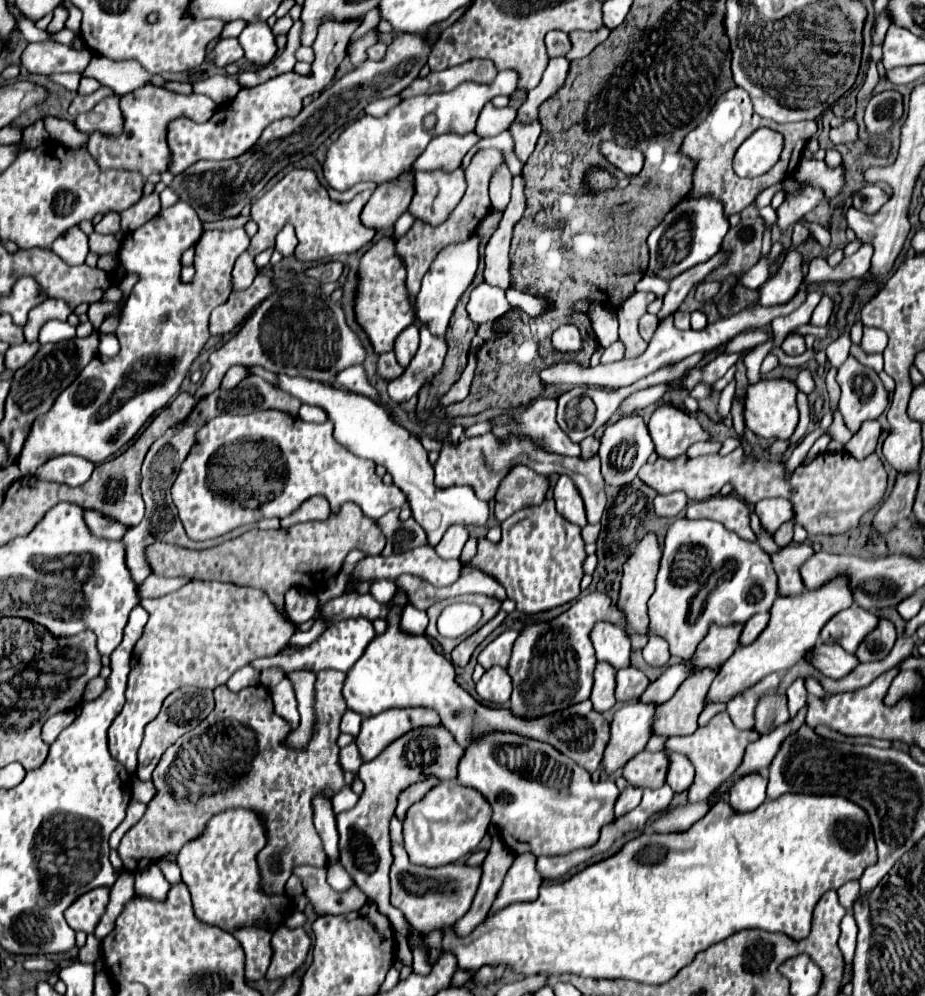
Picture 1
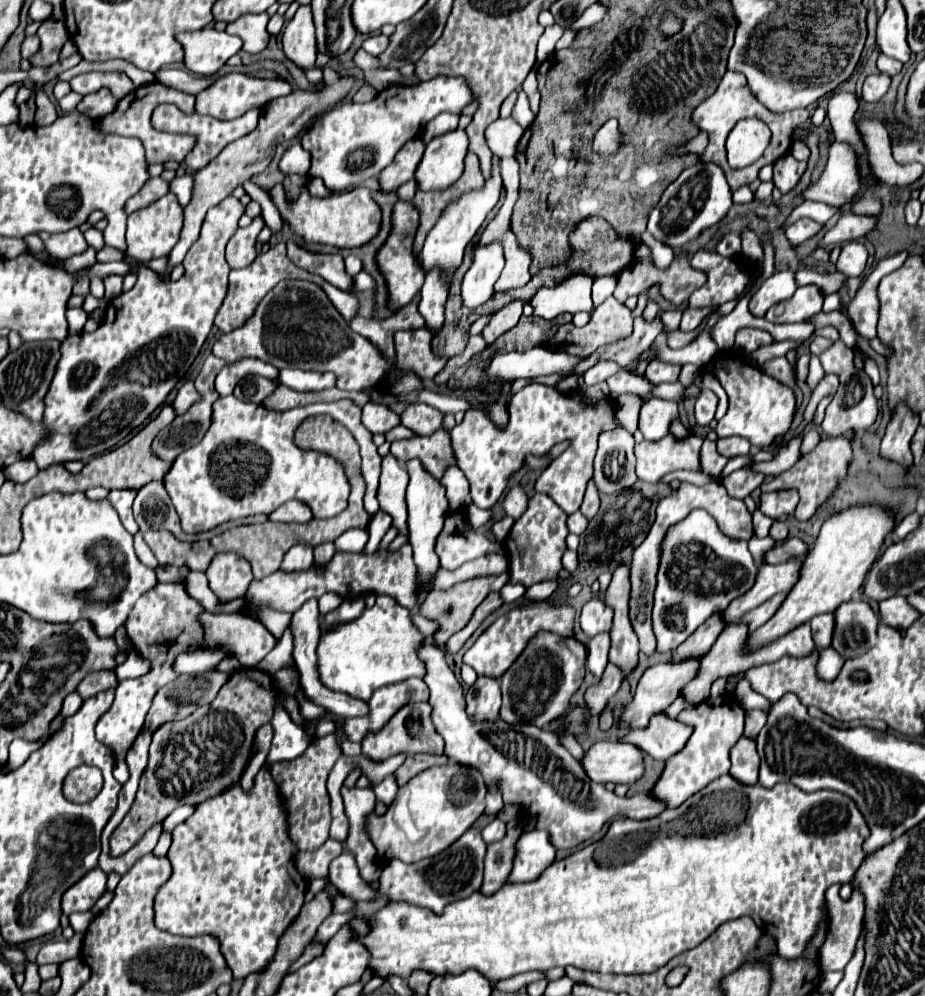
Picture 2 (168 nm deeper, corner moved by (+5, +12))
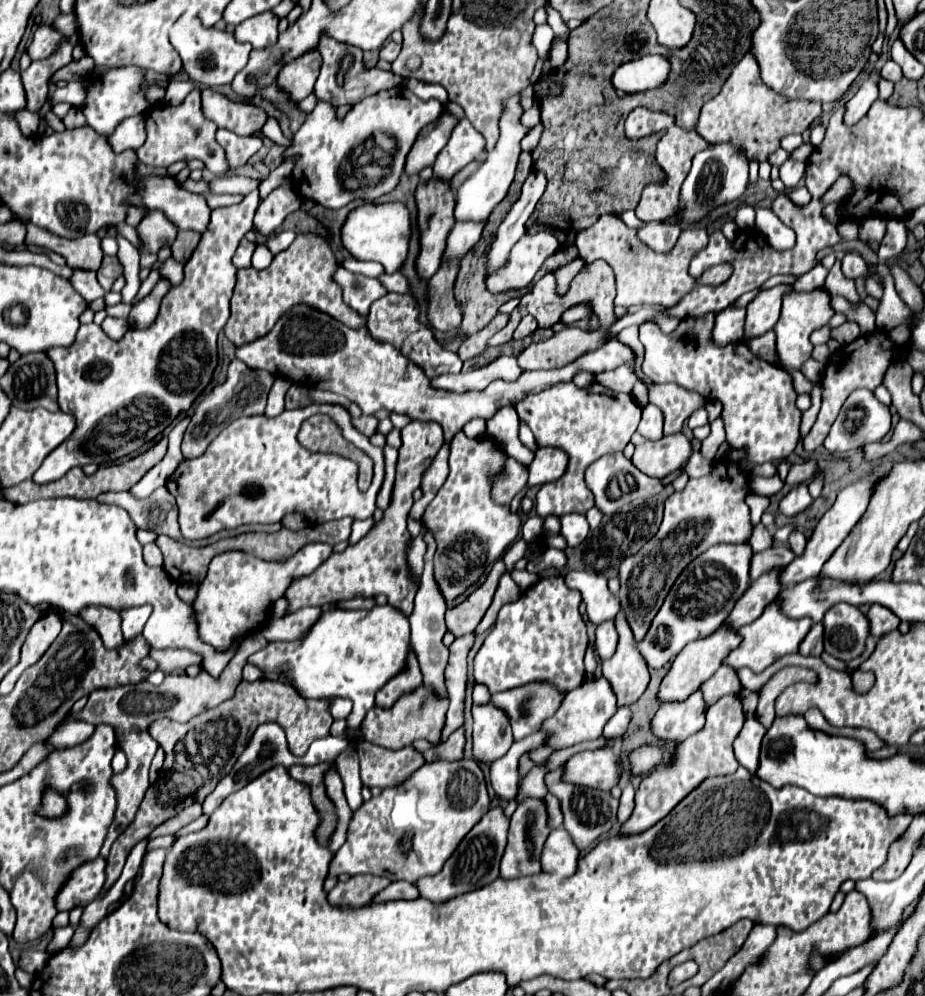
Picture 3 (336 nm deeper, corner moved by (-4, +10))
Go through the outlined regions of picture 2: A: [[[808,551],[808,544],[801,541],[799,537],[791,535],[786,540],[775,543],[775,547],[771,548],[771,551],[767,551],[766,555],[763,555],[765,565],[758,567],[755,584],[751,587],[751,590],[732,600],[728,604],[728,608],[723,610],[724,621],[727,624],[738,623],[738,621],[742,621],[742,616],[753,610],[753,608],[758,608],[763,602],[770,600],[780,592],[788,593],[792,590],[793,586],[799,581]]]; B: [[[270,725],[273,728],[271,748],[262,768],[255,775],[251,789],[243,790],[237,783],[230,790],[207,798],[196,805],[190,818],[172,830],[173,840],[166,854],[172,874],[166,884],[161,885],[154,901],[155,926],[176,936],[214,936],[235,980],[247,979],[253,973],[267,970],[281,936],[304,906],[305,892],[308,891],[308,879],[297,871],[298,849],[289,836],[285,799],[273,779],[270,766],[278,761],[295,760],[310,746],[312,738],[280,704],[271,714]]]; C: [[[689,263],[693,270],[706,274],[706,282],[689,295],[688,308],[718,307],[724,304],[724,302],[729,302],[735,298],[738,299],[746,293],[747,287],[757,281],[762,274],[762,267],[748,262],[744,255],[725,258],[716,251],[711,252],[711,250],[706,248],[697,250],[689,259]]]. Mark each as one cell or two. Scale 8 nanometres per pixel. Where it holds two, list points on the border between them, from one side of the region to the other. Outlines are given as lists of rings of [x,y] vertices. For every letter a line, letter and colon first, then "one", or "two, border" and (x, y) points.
A: two, border (805, 554), (791, 556), (785, 562), (767, 563), (765, 565)
B: one
C: one

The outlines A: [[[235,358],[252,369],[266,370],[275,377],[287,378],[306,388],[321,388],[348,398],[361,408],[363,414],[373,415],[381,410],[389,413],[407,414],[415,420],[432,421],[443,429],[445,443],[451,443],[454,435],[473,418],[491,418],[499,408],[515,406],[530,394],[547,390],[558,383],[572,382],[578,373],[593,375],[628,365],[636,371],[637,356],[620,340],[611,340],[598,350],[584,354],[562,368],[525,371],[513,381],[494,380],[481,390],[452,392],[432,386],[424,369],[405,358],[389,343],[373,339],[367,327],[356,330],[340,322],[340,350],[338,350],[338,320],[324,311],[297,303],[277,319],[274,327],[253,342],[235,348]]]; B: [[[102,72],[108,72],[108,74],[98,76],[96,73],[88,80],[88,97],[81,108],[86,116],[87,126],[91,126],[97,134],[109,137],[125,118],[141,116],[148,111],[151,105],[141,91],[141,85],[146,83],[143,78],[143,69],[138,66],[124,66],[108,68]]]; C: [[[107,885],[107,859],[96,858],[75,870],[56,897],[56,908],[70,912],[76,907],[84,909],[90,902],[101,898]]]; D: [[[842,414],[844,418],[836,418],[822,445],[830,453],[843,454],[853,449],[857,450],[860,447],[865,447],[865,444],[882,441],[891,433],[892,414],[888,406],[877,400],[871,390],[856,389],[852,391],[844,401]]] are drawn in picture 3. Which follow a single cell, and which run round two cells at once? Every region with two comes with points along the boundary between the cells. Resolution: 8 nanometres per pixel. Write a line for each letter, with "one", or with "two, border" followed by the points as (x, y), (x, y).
A: one
B: one
C: one
D: one

